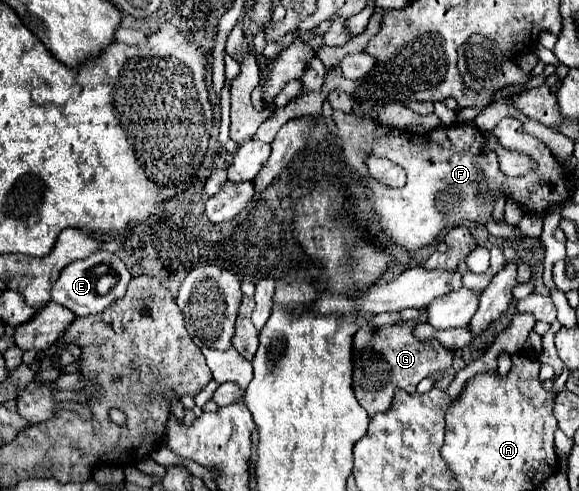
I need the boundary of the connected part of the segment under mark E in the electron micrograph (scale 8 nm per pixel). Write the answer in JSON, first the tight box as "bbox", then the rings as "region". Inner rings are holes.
{"bbox":[51,251,131,315],"region":[[[99,251],[87,259],[69,263],[61,271],[59,279],[51,287],[51,301],[63,307],[69,307],[75,315],[93,315],[107,309],[107,305],[111,305],[111,301],[115,301],[117,297],[123,297],[129,281],[131,281],[131,275],[125,263],[113,253]]]}

